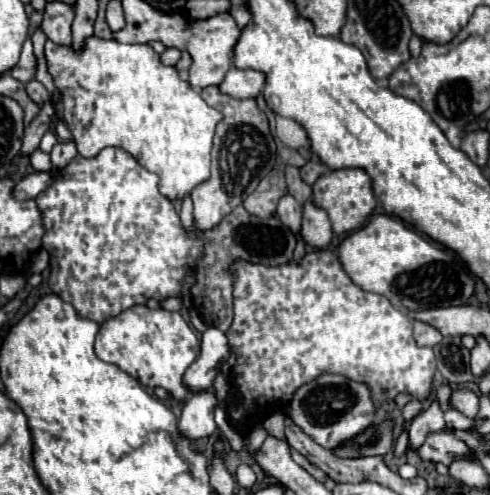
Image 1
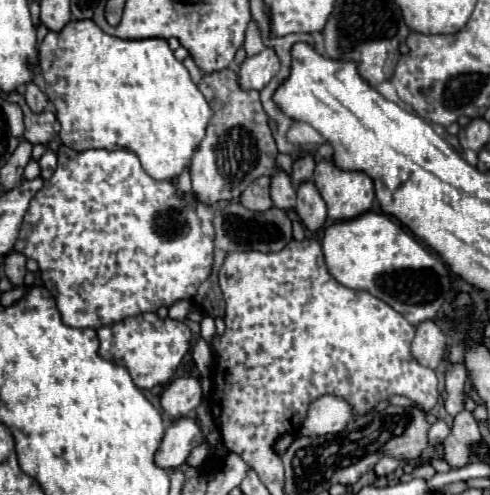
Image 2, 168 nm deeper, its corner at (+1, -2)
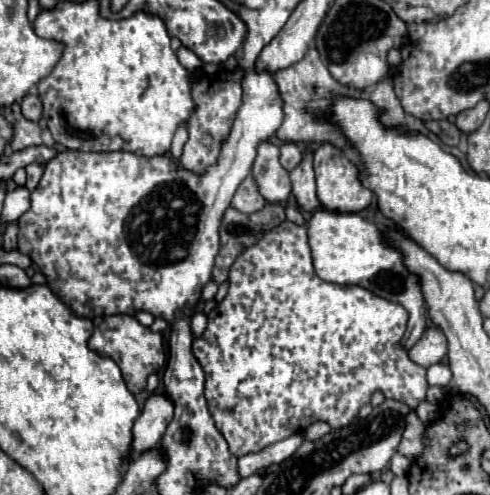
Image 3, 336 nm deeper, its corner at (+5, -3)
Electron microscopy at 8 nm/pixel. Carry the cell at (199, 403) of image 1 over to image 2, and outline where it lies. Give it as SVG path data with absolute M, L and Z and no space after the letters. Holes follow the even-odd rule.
M195 418L173 420L165 428L165 436L155 452L155 464L165 470L179 468L187 454L201 442L201 428Z

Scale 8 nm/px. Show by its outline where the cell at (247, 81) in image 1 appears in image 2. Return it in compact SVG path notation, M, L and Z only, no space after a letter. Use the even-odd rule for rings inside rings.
M265 48L263 52L247 58L241 64L239 70L239 82L243 88L253 88L253 90L261 90L263 86L269 84L269 80L277 74L279 70L279 58L275 54L273 48Z

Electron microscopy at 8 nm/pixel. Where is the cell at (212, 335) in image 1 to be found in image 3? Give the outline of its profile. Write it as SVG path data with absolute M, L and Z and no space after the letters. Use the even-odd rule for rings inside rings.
M151 395L133 427L133 453L159 445L173 419L173 401L167 395Z

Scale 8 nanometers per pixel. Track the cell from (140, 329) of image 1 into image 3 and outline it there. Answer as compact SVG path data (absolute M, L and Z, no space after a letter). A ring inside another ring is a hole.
M113 315L113 317L95 317L93 319L95 331L89 339L89 349L97 351L99 355L111 357L125 377L127 389L131 393L139 393L145 389L147 377L151 373L159 373L165 367L165 347L163 347L163 335L151 331L149 327L143 327L135 317L131 315Z

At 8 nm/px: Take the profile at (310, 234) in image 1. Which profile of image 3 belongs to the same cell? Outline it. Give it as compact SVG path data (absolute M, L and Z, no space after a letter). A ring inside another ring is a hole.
M305 153L305 159L301 165L297 165L291 171L291 185L293 185L293 197L297 205L303 211L317 211L319 209L319 199L315 195L315 175L313 175L313 165L311 165L311 153Z

